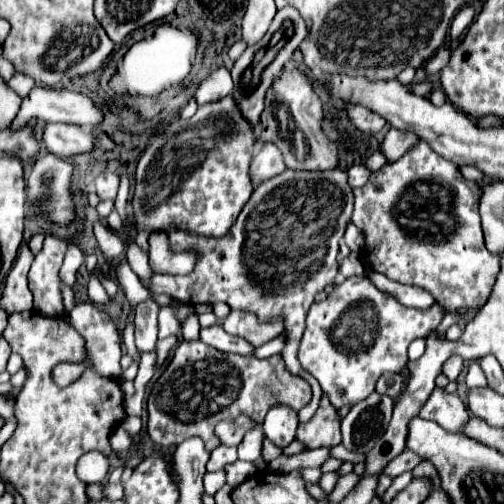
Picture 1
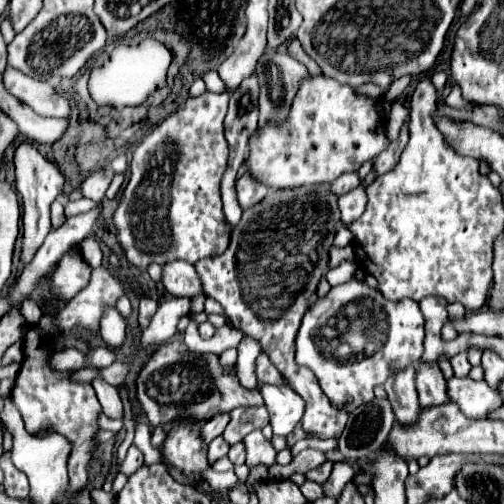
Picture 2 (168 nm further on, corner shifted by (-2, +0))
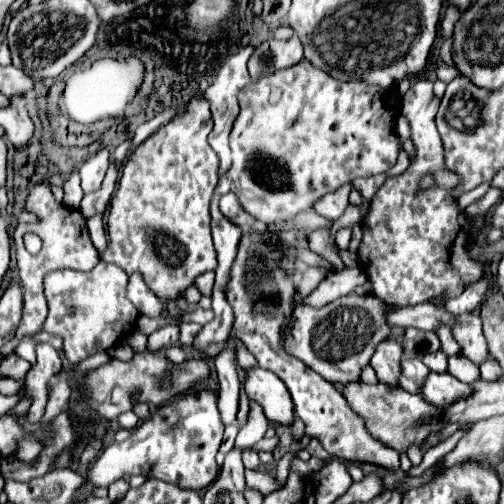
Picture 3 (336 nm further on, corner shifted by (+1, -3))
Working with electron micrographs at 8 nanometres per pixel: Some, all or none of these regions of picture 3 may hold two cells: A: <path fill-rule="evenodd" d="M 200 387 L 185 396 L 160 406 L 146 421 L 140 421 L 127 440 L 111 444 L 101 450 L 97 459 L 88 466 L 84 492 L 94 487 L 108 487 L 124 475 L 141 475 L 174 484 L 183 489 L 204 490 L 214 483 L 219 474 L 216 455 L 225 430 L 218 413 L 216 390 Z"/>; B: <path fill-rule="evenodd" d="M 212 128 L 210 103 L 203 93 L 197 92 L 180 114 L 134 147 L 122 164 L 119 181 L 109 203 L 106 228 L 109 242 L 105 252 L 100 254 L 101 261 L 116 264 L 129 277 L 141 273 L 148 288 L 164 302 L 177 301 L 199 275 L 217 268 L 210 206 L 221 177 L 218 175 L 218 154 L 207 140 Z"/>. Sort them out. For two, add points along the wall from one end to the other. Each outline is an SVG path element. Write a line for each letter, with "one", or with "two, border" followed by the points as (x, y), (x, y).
A: one
B: one

